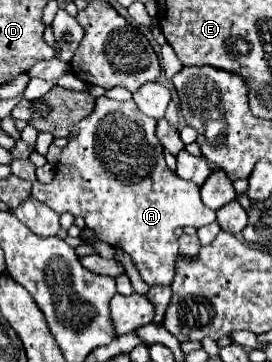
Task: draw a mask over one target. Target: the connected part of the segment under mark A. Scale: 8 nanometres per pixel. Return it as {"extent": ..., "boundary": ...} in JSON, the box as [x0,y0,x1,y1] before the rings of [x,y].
{"extent":[32,97,216,285],"boundary":[[[98,97],[92,115],[82,119],[70,133],[68,145],[62,149],[62,157],[56,165],[56,175],[50,183],[34,183],[32,197],[46,203],[58,215],[72,213],[74,217],[84,217],[86,227],[96,233],[96,237],[114,249],[120,249],[132,257],[142,281],[152,285],[170,285],[174,275],[174,263],[178,257],[178,243],[174,229],[178,227],[204,227],[216,219],[214,211],[208,209],[200,199],[200,187],[192,181],[180,179],[168,169],[164,161],[164,149],[154,135],[156,119],[146,117],[134,101],[112,101],[108,97]]]}

